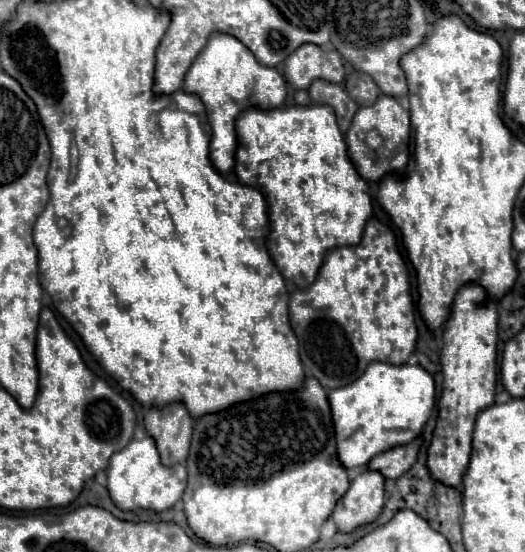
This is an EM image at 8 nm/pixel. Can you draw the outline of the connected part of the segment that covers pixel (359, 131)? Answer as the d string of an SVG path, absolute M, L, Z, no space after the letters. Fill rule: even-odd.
M380 95L374 105L370 107L360 107L352 119L350 129L346 131L346 145L348 145L348 155L352 163L358 167L358 173L366 181L378 183L388 171L402 173L408 165L408 139L410 139L410 119L408 111L398 103L398 99L390 95ZM376 129L382 137L382 145L374 151L366 145L366 133Z

